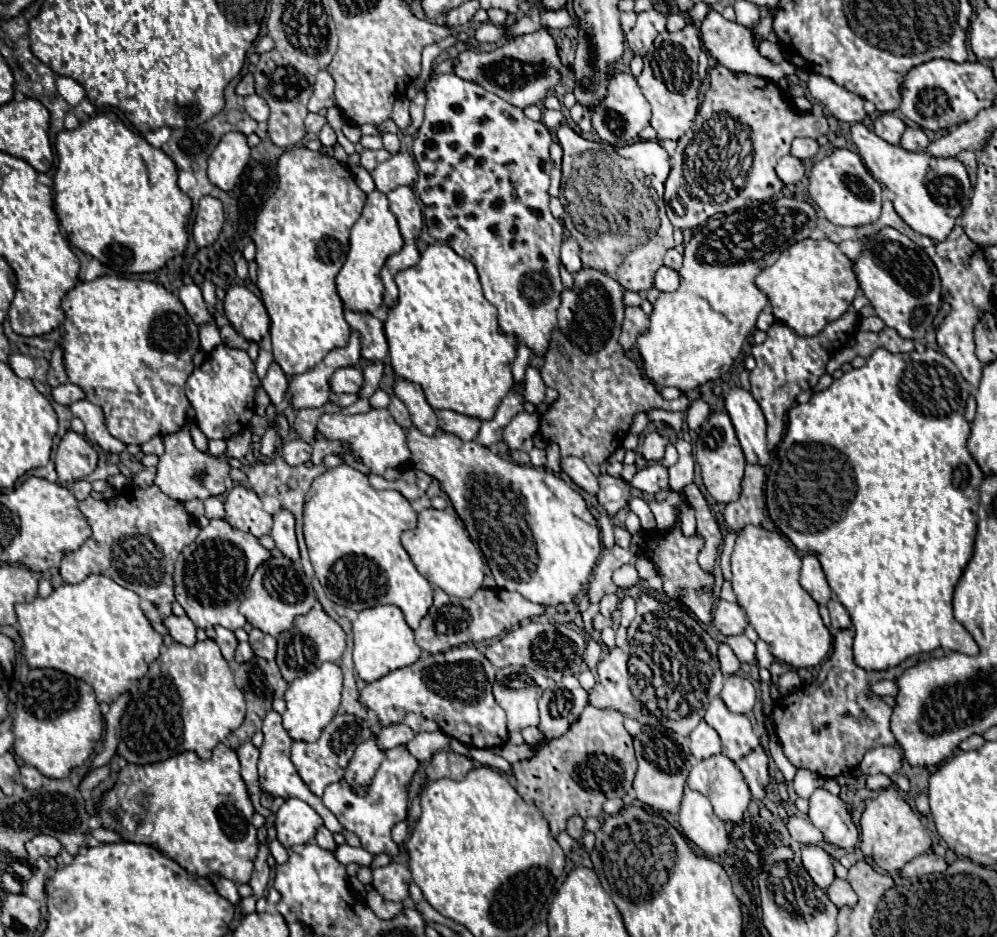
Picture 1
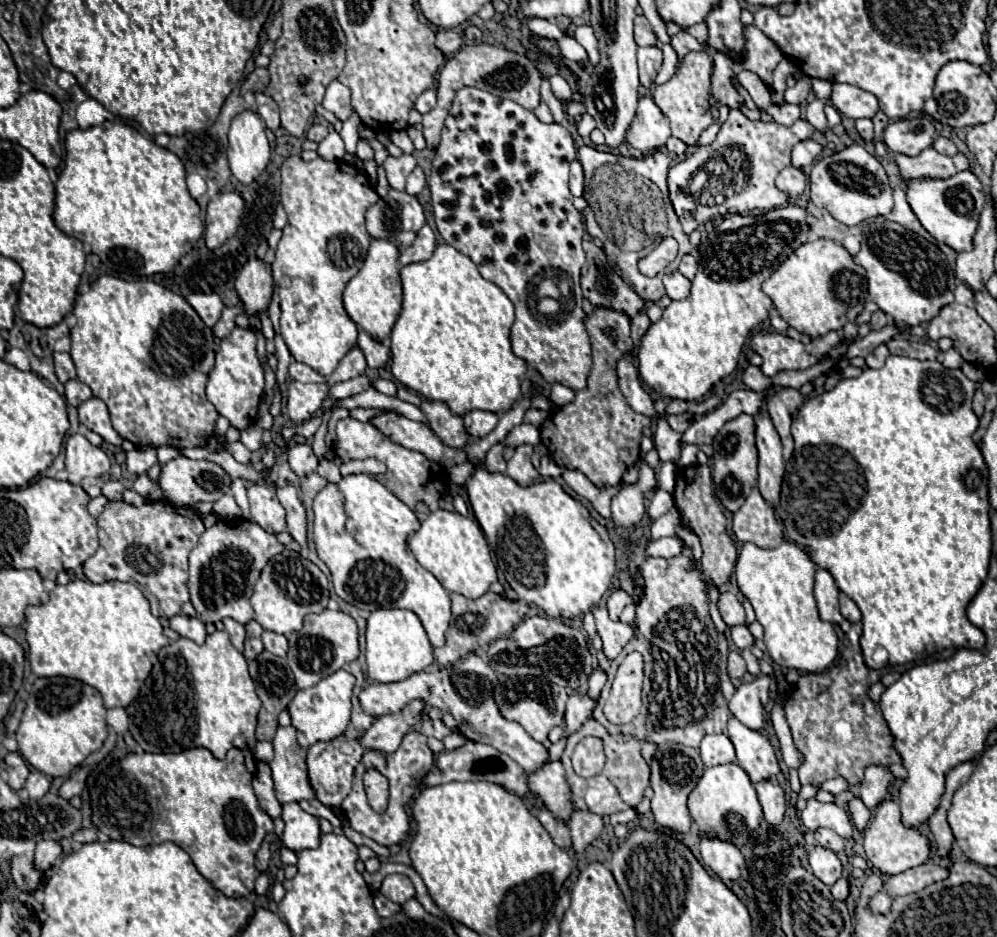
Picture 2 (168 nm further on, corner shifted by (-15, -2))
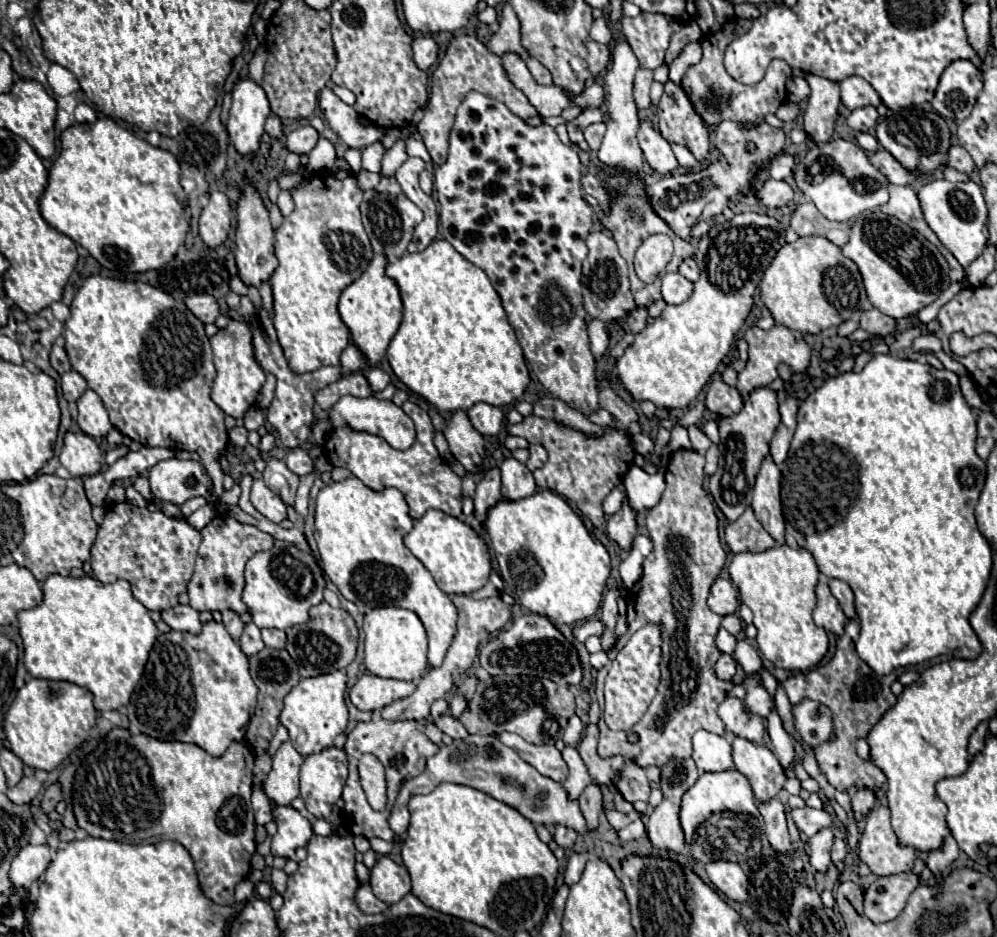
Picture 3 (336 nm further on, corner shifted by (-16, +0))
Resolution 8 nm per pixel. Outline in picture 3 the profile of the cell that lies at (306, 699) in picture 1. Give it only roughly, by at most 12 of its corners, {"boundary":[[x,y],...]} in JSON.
{"boundary":[[346,672],[302,678],[280,722],[302,756],[348,726]]}

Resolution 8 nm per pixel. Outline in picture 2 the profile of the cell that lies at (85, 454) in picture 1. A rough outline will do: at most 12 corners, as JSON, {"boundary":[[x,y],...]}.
{"boundary":[[83,434],[65,444],[71,484],[111,470],[107,454]]}

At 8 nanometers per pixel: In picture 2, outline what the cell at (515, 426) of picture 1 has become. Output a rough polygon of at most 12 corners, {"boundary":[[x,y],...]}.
{"boundary":[[519,446],[507,462],[507,476],[529,486],[539,478],[531,464],[533,446]]}

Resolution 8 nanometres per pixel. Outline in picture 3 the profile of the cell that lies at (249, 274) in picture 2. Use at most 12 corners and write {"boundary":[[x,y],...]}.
{"boundary":[[258,192],[238,200],[236,264],[246,286],[278,266],[274,232]]}

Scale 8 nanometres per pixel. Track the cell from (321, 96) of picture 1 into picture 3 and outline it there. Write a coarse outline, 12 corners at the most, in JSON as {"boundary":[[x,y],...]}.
{"boundary":[[330,86],[320,90],[322,118],[350,148],[384,138],[360,126],[356,110]]}

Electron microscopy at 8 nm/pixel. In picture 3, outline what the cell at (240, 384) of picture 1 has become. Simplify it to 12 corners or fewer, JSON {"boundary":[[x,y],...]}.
{"boundary":[[240,320],[210,338],[212,400],[232,418],[264,384],[252,332]]}

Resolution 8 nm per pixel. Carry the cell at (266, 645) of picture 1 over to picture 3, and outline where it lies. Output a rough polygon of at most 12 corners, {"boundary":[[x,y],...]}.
{"boundary":[[274,628],[262,630],[262,640],[268,648],[282,650],[286,634]]}

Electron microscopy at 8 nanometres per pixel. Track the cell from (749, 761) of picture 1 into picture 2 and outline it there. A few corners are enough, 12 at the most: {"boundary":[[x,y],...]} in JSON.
{"boundary":[[777,782],[755,786],[763,816],[771,826],[783,822],[787,802]]}

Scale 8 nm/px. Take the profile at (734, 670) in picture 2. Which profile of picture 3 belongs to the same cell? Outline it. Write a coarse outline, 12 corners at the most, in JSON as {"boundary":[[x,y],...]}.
{"boundary":[[730,654],[716,662],[716,676],[732,680],[738,668]]}

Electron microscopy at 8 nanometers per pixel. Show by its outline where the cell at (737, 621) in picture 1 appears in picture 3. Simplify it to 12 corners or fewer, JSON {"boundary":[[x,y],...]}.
{"boundary":[[730,580],[712,584],[708,606],[718,616],[734,614],[740,606]]}

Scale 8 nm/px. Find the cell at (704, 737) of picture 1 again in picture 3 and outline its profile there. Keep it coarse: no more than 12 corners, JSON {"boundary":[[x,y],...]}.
{"boundary":[[706,730],[692,738],[700,772],[734,768],[732,746]]}

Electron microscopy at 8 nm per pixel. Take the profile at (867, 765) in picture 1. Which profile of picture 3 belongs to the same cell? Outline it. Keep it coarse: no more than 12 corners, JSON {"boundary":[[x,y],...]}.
{"boundary":[[860,788],[852,808],[860,822],[876,804],[874,788]]}

